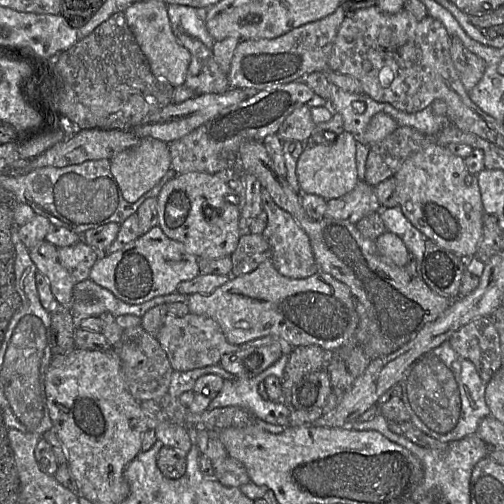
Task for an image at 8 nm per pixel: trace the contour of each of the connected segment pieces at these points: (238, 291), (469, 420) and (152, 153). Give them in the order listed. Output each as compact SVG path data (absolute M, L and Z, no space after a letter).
M271 260L264 261L252 272L231 277L210 294L188 295L186 304L190 313L208 316L215 320L220 325L227 341L233 345L241 345L267 335L274 335L285 339L293 347L316 345L327 352L333 352L354 337L359 324L359 314L353 303L351 290L346 284L322 271L317 271L307 278L288 278L276 270Z
M449 341L416 360L404 372L399 384L410 421L436 440L450 443L474 434L481 420L490 415L485 400L486 383L474 364L460 356Z
M154 138L141 139L138 145L116 154L110 161L110 171L123 198L130 203L137 201L156 186L171 168L169 144Z

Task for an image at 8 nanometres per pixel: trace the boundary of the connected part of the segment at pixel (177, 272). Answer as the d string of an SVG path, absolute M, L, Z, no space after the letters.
M156 226L120 250L99 256L91 268L89 279L126 303L141 304L159 296L175 293L181 282L197 277L200 274L198 260L198 257L187 252L183 243L170 239L159 226Z

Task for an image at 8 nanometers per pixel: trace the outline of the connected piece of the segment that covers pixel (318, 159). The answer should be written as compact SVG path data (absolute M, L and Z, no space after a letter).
M343 131L332 143L316 145L309 141L298 158L296 174L302 194L316 194L326 200L339 198L352 191L358 178L356 164L356 140Z

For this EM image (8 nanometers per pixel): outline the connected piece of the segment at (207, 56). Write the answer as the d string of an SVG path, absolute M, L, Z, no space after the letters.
M175 32L178 42L190 53L185 85L197 95L220 94L230 89L227 75L216 63L212 51L200 40L183 32Z

